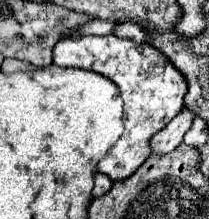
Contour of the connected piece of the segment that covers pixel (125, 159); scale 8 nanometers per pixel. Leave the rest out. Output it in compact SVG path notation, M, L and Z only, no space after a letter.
M118 36L64 38L54 46L54 66L90 70L106 76L118 86L120 98L124 100L126 132L98 164L98 172L106 174L114 182L132 176L142 166L142 162L152 154L150 138L160 132L184 106L184 94L188 88L184 76L164 54L160 54L160 50L148 44L136 44Z

